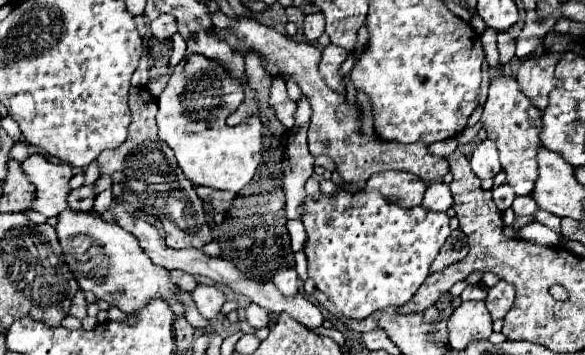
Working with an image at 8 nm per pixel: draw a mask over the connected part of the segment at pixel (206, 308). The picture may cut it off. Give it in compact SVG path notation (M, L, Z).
M197 283L197 287L191 291L191 297L193 297L199 313L205 319L217 319L219 317L219 309L225 303L223 291L219 287L215 287L215 285Z

